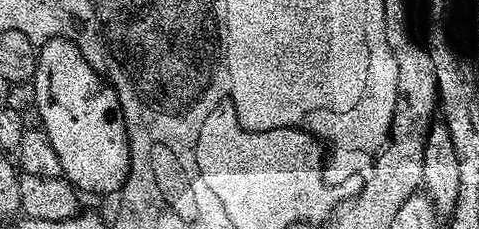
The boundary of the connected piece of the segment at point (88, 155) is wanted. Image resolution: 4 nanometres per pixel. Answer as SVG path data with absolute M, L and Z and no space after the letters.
M50 39L38 47L38 64L32 82L36 89L36 106L40 109L42 130L48 141L52 141L56 157L60 157L64 178L85 194L87 191L90 195L113 196L121 192L130 172L130 142L122 106L114 88L92 69L92 65L88 65L84 53L76 49L74 42L67 39Z

